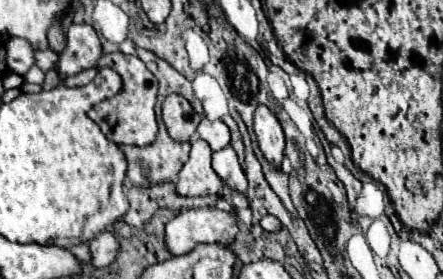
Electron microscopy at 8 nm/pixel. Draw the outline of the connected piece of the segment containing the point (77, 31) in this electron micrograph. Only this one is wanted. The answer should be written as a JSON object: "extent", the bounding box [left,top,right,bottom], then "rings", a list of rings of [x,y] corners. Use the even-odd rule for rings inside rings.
{"extent":[56,24,102,78],"rings":[[[72,24],[66,32],[66,46],[58,54],[56,72],[60,78],[74,76],[86,68],[92,68],[102,56],[98,34],[88,24]]]}

